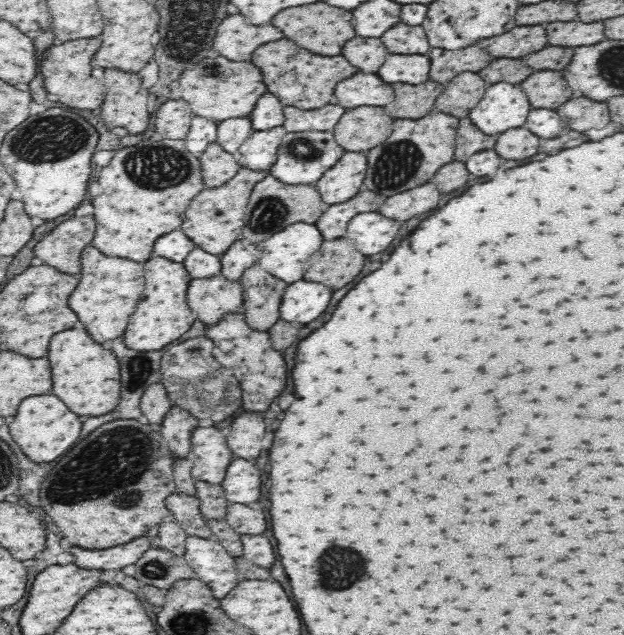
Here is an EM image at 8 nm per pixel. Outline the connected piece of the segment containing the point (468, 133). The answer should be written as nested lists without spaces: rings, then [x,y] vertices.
[[[461,119],[459,121],[456,137],[455,159],[463,161],[463,163],[477,151],[493,149],[493,145],[497,141],[495,137],[489,137],[486,133],[481,133],[481,130],[471,123],[471,119]]]

